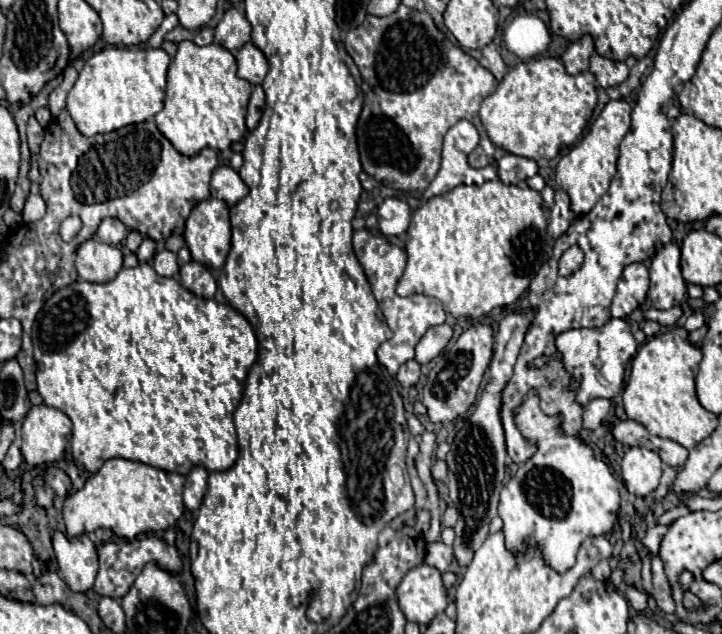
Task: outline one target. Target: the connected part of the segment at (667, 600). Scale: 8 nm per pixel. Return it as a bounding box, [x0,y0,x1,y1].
[652,556,674,612]

